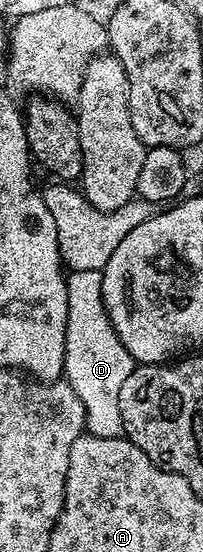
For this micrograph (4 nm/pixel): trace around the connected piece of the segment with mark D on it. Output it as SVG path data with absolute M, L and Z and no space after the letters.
M101 270L72 271L66 276L67 283L67 335L65 336L64 380L79 395L85 412L85 427L97 437L119 437L123 434L123 415L119 415L119 390L127 375L135 368L133 356L123 347L115 327L107 313L103 299L103 275Z

